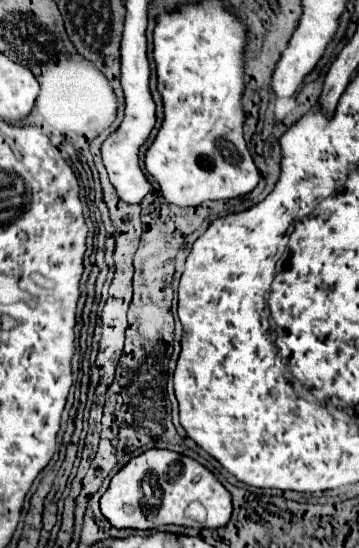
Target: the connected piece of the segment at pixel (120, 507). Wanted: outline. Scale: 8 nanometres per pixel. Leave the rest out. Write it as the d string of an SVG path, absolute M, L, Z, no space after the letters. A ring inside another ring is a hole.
M148 449L132 457L112 477L108 491L100 497L100 509L114 527L158 529L168 523L186 525L184 511L190 501L200 501L206 507L206 527L222 527L232 515L232 495L204 465L176 451Z

